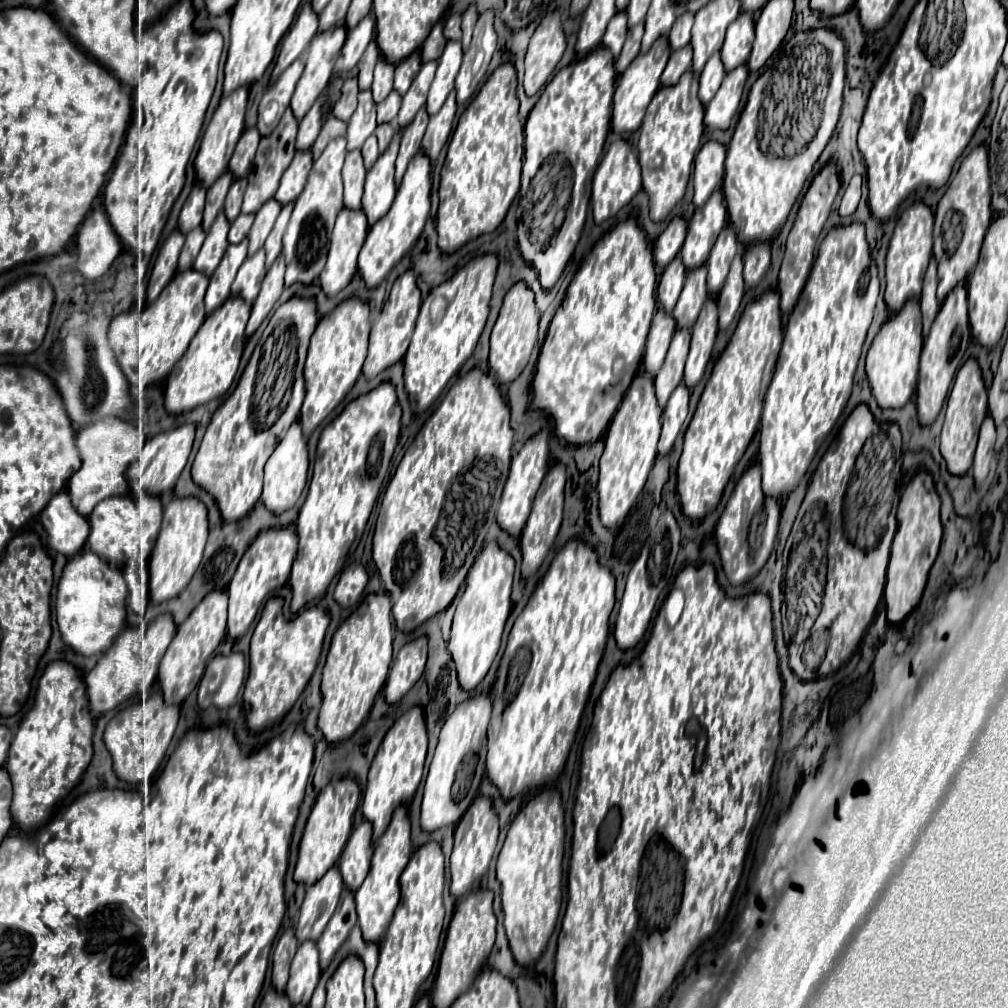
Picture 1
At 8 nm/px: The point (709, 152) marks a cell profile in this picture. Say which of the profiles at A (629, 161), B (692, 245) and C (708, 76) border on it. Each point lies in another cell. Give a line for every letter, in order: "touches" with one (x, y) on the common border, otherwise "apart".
A: apart
B: touches (707, 200)
C: apart

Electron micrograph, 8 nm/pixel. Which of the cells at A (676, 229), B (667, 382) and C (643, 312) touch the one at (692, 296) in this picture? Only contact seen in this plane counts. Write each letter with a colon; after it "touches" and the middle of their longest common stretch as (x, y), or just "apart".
A: apart
B: touches (684, 328)
C: apart

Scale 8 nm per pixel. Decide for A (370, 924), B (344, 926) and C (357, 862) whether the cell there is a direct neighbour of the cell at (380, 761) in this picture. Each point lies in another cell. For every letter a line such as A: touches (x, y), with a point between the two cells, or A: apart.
A: touches (383, 833)
B: apart
C: touches (372, 828)

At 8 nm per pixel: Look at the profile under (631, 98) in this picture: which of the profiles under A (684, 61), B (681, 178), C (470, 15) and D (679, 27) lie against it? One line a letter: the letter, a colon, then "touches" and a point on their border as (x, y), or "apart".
A: touches (664, 68)
B: touches (647, 108)
C: apart
D: touches (669, 43)

